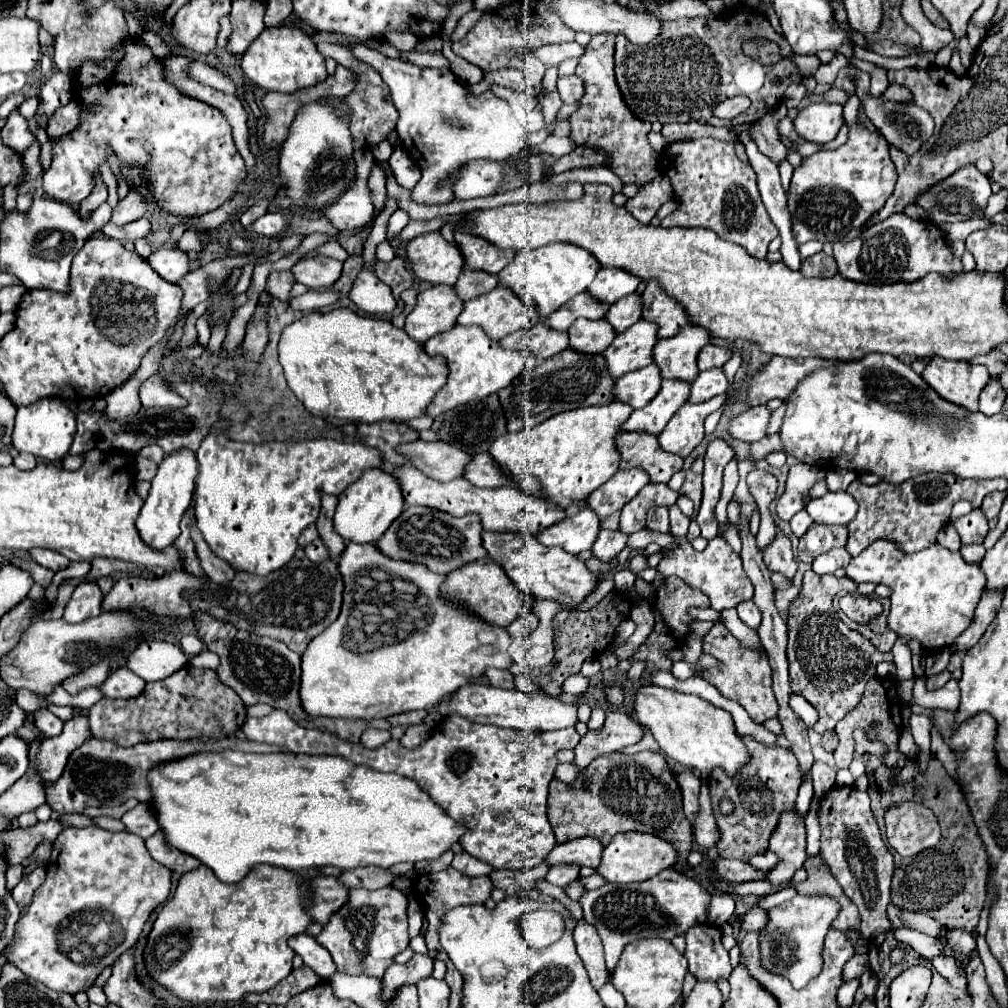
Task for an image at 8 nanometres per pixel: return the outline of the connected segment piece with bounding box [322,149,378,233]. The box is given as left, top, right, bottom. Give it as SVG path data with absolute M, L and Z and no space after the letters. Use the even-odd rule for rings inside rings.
M360 149L360 153L354 153L354 161L356 161L356 177L350 189L346 189L340 199L330 203L322 211L322 217L326 217L330 223L332 223L332 213L334 213L332 227L336 227L338 233L352 231L352 229L366 229L378 215L370 189L368 189L368 177L374 165L374 155L372 151L364 153L364 149Z

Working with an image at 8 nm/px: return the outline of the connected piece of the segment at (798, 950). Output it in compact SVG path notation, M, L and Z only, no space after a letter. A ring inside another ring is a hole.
M802 897L768 909L766 929L760 931L760 965L780 977L786 977L794 989L802 989L808 981L818 977L822 969L824 937L830 923L838 915L838 903L830 897Z

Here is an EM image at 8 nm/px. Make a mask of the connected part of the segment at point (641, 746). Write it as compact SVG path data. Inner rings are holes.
M642 726L642 729L644 731L644 737L641 739L640 742L638 742L633 746L624 747L620 749L618 752L624 753L624 754L634 754L643 750L660 752L661 748L659 747L659 744L652 736L650 730L644 726Z

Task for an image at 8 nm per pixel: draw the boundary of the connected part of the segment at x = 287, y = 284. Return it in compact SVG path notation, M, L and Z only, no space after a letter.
M290 270L274 271L267 277L266 290L279 300L288 302L295 283L296 280Z

